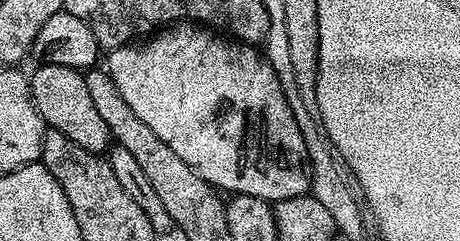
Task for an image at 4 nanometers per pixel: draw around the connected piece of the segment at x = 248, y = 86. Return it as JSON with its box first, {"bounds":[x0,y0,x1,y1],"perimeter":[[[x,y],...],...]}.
{"bounds":[106,21,312,205],"perimeter":[[[184,21],[179,25],[165,26],[159,33],[143,41],[133,41],[123,47],[113,47],[107,55],[106,70],[114,85],[118,85],[118,93],[122,93],[122,101],[126,101],[126,105],[134,109],[134,114],[157,137],[162,137],[162,141],[166,141],[166,145],[170,145],[170,149],[174,149],[174,153],[178,153],[178,157],[182,157],[182,161],[186,161],[186,165],[190,165],[190,169],[197,171],[207,183],[211,183],[213,187],[224,193],[262,197],[273,205],[282,202],[283,199],[309,194],[312,185],[312,166],[306,153],[306,141],[302,137],[302,129],[298,129],[298,121],[294,121],[294,113],[290,113],[286,93],[278,81],[278,73],[274,73],[274,65],[263,50],[257,49],[253,44],[241,43],[231,37],[225,37],[207,26],[193,25]]]}

